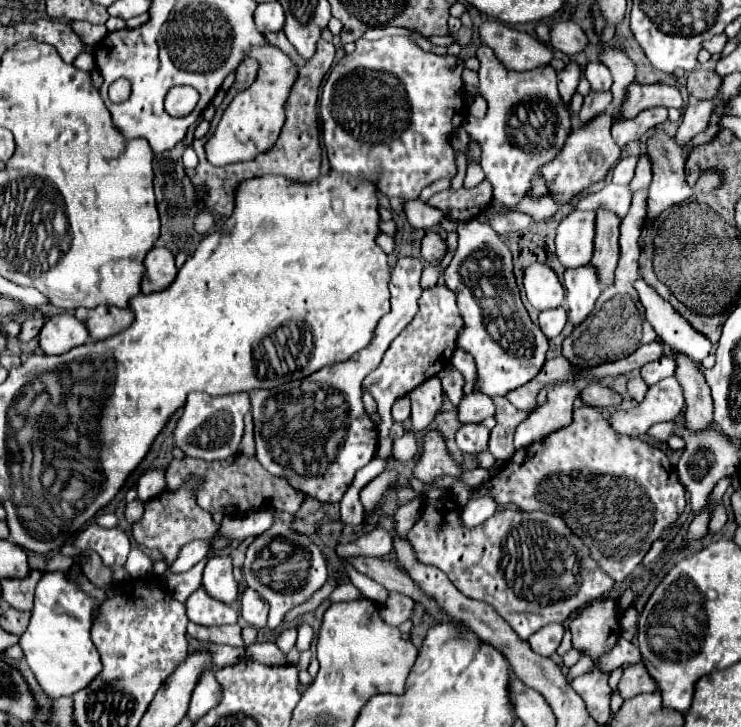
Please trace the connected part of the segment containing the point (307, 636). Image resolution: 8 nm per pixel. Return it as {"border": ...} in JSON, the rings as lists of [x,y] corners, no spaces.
{"border":[[[302,625],[302,627],[298,629],[298,641],[296,641],[298,651],[306,651],[306,649],[310,649],[312,635],[314,635],[314,631],[312,631],[310,625]]]}

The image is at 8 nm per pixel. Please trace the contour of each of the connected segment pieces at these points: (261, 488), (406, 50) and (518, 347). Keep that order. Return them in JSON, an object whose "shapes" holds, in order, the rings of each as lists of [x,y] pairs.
{"shapes":[[[[234,455],[226,461],[202,461],[186,457],[184,461],[172,459],[172,463],[166,467],[166,487],[170,491],[178,491],[180,487],[186,487],[188,479],[192,475],[202,477],[204,481],[196,487],[196,503],[206,509],[208,513],[246,513],[260,507],[274,507],[286,513],[296,513],[300,509],[300,503],[304,501],[304,495],[288,485],[286,479],[270,475],[256,457],[244,457]]],[[[384,37],[378,41],[366,41],[366,39],[358,39],[356,41],[356,49],[354,53],[342,57],[332,71],[326,77],[326,83],[322,87],[322,95],[320,95],[320,115],[322,115],[322,123],[324,123],[324,145],[328,151],[328,159],[332,169],[340,171],[340,173],[348,173],[348,175],[362,175],[370,181],[378,183],[378,189],[382,195],[388,197],[404,197],[404,199],[418,199],[420,191],[430,185],[432,181],[440,179],[440,177],[454,177],[456,175],[456,163],[454,163],[454,149],[450,147],[450,135],[462,125],[464,121],[464,99],[462,99],[462,65],[456,67],[456,63],[460,63],[458,57],[446,55],[434,55],[434,53],[424,53],[412,39],[408,37]]],[[[476,219],[458,223],[458,249],[452,263],[444,271],[444,279],[446,287],[452,289],[458,299],[458,309],[464,319],[464,327],[458,333],[458,349],[468,351],[476,361],[478,391],[496,397],[496,395],[506,395],[508,391],[528,383],[546,361],[548,339],[544,337],[540,327],[530,321],[528,311],[520,301],[520,291],[512,273],[512,255],[510,249],[504,245],[504,241],[498,237],[498,233],[490,225],[482,225]]]]}

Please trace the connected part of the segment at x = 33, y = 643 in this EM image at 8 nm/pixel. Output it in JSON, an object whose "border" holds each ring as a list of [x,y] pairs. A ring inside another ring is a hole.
{"border":[[[46,573],[36,585],[34,609],[26,633],[20,637],[24,657],[48,697],[70,697],[86,689],[102,671],[100,655],[90,639],[92,611],[100,605],[80,587],[66,579],[66,573]]]}

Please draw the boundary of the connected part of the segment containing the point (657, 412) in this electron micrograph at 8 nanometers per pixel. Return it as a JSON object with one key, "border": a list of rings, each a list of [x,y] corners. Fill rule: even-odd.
{"border":[[[676,377],[662,379],[660,383],[648,387],[642,403],[628,411],[612,411],[610,425],[620,435],[638,437],[644,435],[650,425],[662,421],[674,421],[684,409],[684,393]]]}

